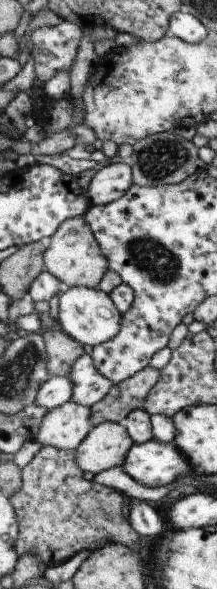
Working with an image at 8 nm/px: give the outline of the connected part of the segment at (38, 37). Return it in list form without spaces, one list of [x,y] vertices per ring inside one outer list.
[[[65,20],[58,25],[39,27],[31,32],[33,47],[30,56],[34,60],[36,78],[47,82],[59,71],[70,72],[70,68],[75,62],[75,56],[79,52],[79,46],[81,46],[81,34],[83,34],[81,31],[82,27],[79,23]]]

